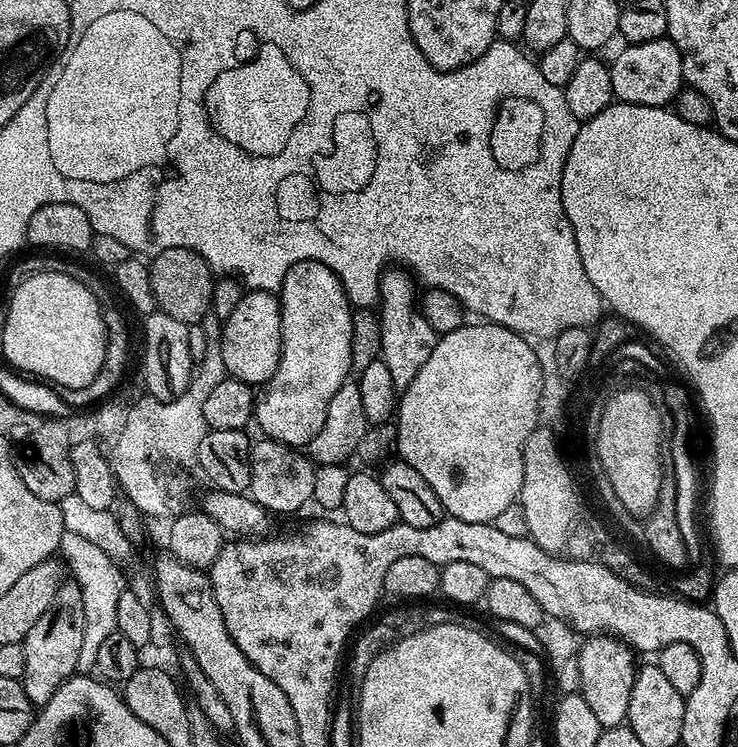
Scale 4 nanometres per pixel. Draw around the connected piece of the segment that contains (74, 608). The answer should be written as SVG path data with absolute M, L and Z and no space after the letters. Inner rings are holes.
M75 582L61 583L58 594L54 598L54 602L46 610L46 614L42 614L42 618L38 618L38 622L34 622L34 626L30 626L30 634L26 634L23 646L26 650L26 674L22 681L26 690L26 698L30 698L30 702L34 706L42 706L46 702L50 702L50 698L54 698L56 691L68 681L71 676L77 675L76 667L78 666L78 654L81 653L83 638L83 606L82 606L82 590Z

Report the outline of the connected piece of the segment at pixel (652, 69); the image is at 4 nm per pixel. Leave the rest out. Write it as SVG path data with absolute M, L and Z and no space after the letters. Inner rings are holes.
M665 38L654 42L625 43L623 47L624 49L610 60L608 69L613 97L621 104L637 104L651 108L671 105L686 84L682 58L676 43Z

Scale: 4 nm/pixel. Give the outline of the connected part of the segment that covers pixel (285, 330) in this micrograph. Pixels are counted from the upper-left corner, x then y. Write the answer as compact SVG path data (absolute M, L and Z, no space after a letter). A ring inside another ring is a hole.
M303 260L290 266L278 299L282 326L280 361L278 370L256 397L254 424L267 439L300 450L322 430L330 398L349 379L353 309L339 276L317 260Z

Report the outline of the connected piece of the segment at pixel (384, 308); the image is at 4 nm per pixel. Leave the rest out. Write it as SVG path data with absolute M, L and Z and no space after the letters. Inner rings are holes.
M399 266L389 267L380 274L380 298L378 315L380 318L380 358L379 360L390 370L390 379L397 390L408 388L414 378L418 378L418 370L426 366L426 358L434 354L434 346L438 339L437 332L426 322L423 311L418 307L417 285L413 277Z

